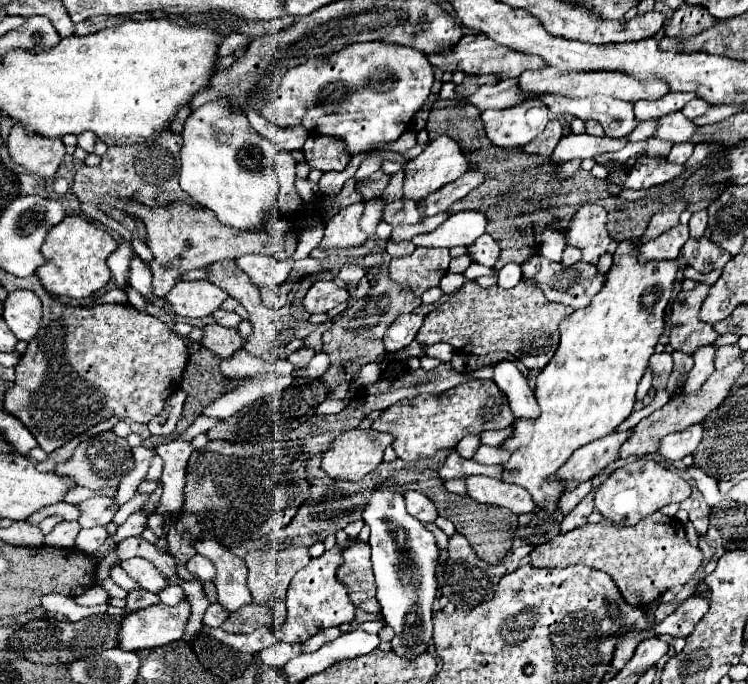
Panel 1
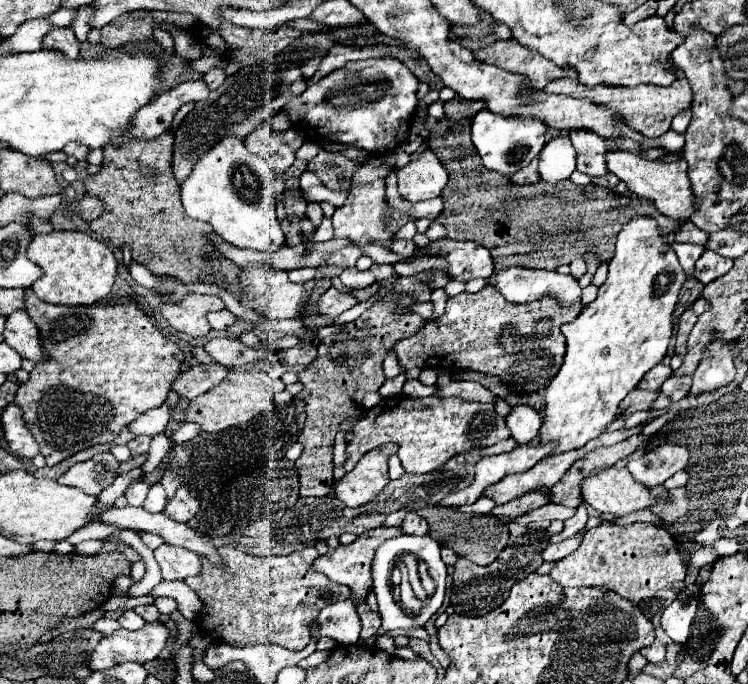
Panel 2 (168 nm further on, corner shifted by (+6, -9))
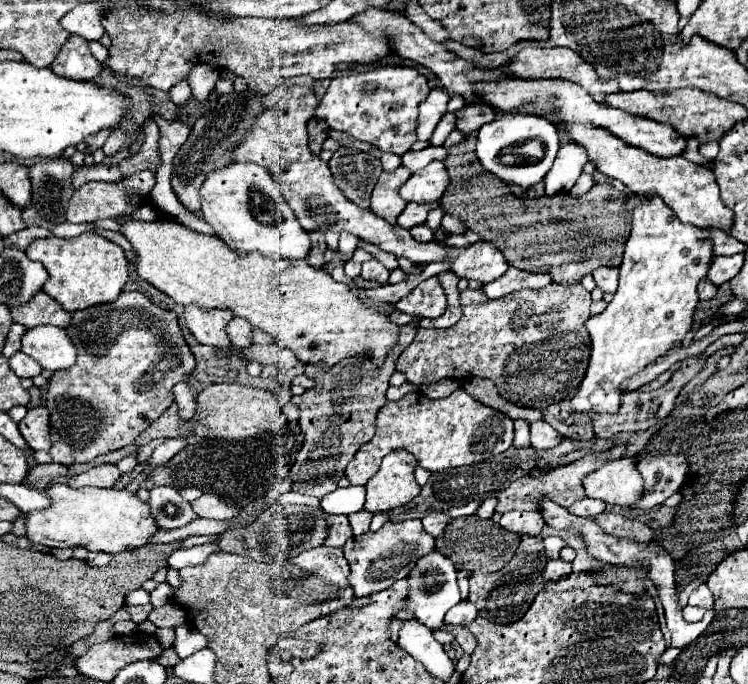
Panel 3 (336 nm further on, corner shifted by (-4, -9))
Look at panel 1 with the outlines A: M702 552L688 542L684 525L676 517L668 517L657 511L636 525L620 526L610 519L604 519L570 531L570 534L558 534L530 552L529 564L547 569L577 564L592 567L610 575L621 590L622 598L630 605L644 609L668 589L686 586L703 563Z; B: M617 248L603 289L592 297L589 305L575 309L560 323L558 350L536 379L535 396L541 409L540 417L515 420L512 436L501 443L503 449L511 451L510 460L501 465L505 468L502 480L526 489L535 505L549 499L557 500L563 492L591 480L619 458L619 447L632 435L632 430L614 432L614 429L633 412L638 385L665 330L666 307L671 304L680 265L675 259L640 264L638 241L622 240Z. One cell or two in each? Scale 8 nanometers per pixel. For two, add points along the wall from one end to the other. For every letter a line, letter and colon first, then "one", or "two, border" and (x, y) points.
A: one
B: two, border (613, 432), (580, 446), (549, 477), (559, 481), (563, 491)

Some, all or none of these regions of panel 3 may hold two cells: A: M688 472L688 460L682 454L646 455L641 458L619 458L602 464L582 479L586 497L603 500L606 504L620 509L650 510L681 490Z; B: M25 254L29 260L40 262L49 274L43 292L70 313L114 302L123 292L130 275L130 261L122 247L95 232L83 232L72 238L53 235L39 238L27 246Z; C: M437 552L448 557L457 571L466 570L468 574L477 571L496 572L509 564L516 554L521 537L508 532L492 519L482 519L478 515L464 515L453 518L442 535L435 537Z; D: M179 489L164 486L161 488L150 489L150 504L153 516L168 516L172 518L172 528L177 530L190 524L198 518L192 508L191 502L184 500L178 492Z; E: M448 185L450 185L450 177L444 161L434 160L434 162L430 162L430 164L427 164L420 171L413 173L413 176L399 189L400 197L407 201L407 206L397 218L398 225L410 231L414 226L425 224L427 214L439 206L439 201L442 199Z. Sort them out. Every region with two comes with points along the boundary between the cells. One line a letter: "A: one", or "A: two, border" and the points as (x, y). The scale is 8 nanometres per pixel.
A: two, border (637, 460), (637, 472), (643, 480), (643, 486), (637, 501), (628, 506)
B: one
C: one
D: one
E: two, border (407, 203), (410, 201), (438, 203)

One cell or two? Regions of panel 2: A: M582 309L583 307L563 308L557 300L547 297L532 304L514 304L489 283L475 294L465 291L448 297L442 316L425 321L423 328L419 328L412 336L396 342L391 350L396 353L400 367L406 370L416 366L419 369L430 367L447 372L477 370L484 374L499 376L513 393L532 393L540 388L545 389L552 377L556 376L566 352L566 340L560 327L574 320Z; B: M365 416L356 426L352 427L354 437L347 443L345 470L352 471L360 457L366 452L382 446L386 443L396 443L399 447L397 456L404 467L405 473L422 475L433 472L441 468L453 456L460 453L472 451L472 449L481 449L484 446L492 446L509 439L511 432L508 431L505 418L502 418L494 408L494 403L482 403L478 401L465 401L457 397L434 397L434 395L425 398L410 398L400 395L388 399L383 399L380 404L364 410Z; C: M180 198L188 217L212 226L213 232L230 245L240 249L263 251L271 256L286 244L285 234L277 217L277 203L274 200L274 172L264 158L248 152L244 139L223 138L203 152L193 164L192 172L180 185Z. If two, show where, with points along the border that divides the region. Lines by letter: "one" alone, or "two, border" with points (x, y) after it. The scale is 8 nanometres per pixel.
A: one
B: one
C: one

